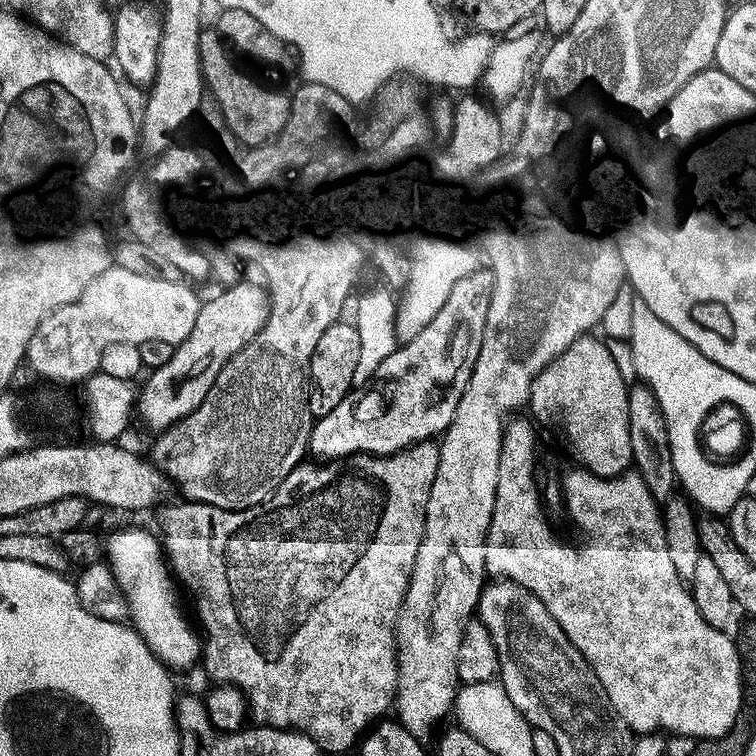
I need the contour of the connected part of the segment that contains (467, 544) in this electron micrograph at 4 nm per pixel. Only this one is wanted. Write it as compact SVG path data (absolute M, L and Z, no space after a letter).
M503 439L496 440L448 440L440 444L438 478L434 478L434 490L430 494L430 506L426 518L426 534L422 550L418 550L418 562L410 582L398 629L398 659L400 662L400 691L398 693L399 723L417 738L425 738L447 716L453 715L456 697L462 687L458 674L458 654L462 650L462 638L466 626L477 615L480 595L486 587L486 546L488 531L496 509L498 478L502 462Z

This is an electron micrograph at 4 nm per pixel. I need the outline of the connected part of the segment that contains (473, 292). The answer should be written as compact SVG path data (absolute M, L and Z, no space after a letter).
M481 268L472 276L461 280L450 299L436 320L421 334L408 344L401 345L387 360L382 363L379 373L381 377L392 384L390 390L390 406L385 414L376 417L372 426L366 426L364 412L364 390L354 390L337 409L321 417L312 429L309 444L311 455L315 455L328 462L336 462L359 455L368 456L396 456L416 444L427 443L437 439L452 424L457 423L458 407L469 388L470 378L473 377L478 357L482 352L482 343L486 334L487 319L490 314L490 301L493 298L492 286L495 280L493 271Z

